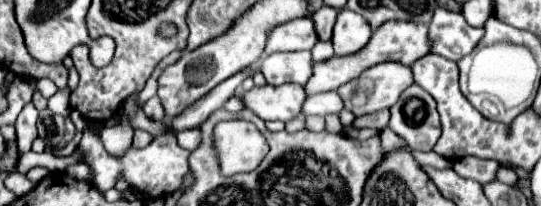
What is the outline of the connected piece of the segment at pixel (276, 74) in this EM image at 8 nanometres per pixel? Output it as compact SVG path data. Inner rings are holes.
M276 52L262 60L260 72L266 82L272 86L294 82L304 86L312 76L312 58L310 52Z

